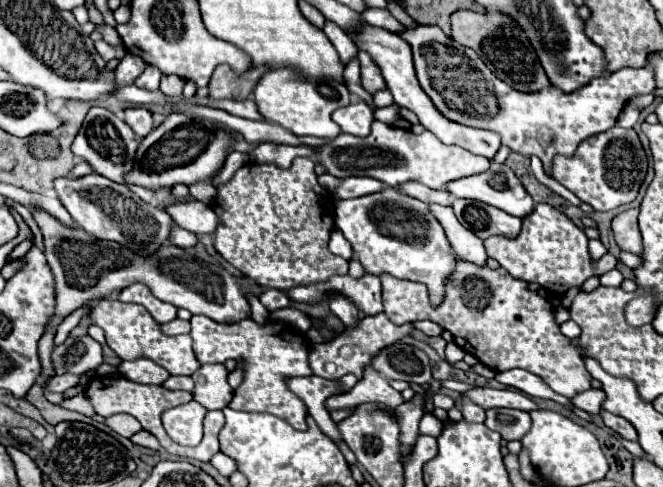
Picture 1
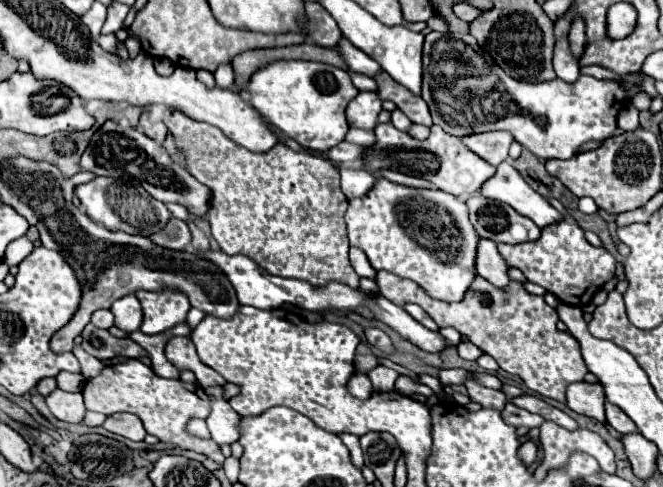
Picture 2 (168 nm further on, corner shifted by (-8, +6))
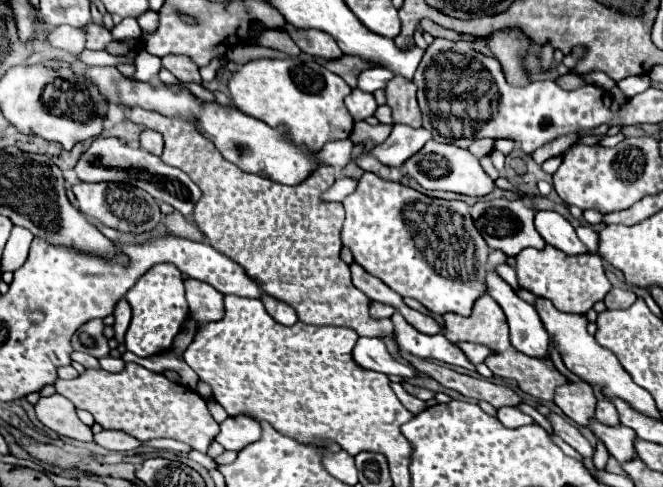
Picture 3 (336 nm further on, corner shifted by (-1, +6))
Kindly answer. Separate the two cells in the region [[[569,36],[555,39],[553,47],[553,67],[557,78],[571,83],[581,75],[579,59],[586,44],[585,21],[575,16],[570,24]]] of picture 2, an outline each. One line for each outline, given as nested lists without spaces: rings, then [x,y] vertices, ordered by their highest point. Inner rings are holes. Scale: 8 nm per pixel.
[[[575,16],[570,24],[570,34],[568,36],[570,42],[571,54],[581,59],[585,51],[586,35],[585,21],[582,17]]]
[[[568,36],[555,39],[553,47],[553,67],[557,78],[571,83],[581,75],[579,58],[571,54]]]

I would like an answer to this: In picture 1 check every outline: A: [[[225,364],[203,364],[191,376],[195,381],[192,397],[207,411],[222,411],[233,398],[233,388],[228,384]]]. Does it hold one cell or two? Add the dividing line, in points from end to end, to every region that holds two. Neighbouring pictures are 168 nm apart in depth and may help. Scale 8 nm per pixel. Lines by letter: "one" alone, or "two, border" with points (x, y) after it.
A: one

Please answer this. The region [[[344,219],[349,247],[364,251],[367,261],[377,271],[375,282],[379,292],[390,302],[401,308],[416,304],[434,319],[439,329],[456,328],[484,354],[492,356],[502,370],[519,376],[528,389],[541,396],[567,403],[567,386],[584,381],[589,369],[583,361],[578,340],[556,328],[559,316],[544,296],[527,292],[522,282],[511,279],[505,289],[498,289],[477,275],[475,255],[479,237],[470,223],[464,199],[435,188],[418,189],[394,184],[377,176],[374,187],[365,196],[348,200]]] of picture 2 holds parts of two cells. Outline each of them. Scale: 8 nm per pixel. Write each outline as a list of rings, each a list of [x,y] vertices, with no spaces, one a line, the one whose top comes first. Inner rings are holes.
[[[377,176],[374,187],[365,196],[348,200],[344,215],[349,247],[364,251],[374,271],[384,270],[399,278],[418,283],[433,299],[444,302],[461,302],[471,282],[477,276],[475,255],[478,233],[470,223],[464,199],[443,190],[418,189],[394,184]]]
[[[384,270],[377,271],[375,282],[379,292],[390,302],[401,308],[416,304],[434,319],[439,329],[456,328],[484,354],[492,356],[502,370],[519,376],[528,389],[541,396],[567,403],[567,386],[584,381],[589,372],[578,340],[556,328],[559,321],[556,309],[547,304],[544,296],[527,292],[522,282],[510,279],[505,289],[498,289],[477,275],[461,302],[454,303],[433,299],[418,283]]]

